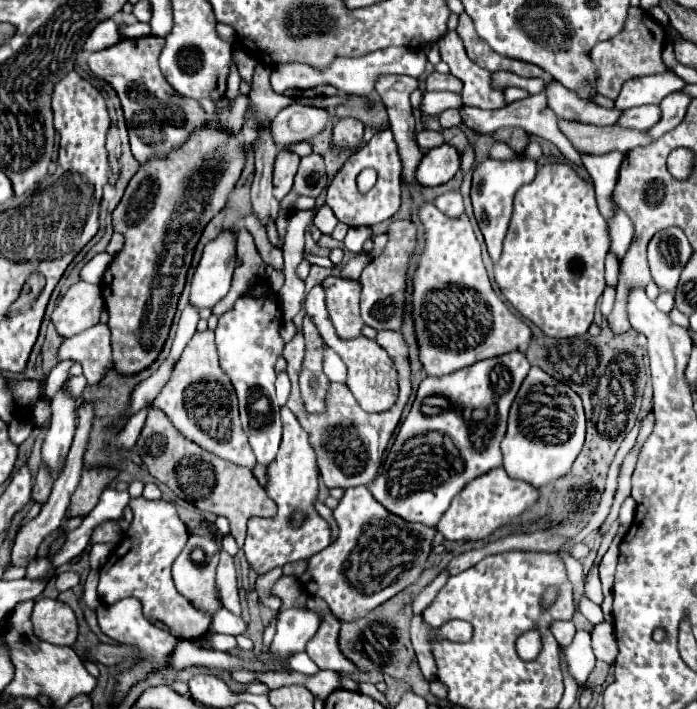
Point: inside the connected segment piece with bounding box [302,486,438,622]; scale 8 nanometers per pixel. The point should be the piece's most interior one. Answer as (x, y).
(389, 552)

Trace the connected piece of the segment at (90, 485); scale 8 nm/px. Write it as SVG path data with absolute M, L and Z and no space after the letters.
M106 468L84 470L80 486L72 496L66 516L86 516L98 504L102 490L110 484L114 476L116 476L116 470L106 470Z

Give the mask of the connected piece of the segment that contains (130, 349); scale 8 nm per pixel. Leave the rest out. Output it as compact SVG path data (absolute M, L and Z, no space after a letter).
M204 130L188 138L188 142L180 146L180 150L174 150L166 160L148 162L148 166L140 168L130 180L120 204L112 212L112 226L116 232L124 234L126 242L124 248L114 256L102 282L102 296L110 312L108 328L112 332L112 358L118 372L136 374L156 360L168 338L196 242L204 226L226 204L226 196L232 192L242 168L244 154L240 150L240 142L226 134Z

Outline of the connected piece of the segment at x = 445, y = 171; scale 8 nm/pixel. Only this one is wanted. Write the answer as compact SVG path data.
M442 144L424 154L416 178L422 186L446 184L460 170L460 162L460 152L450 144Z

